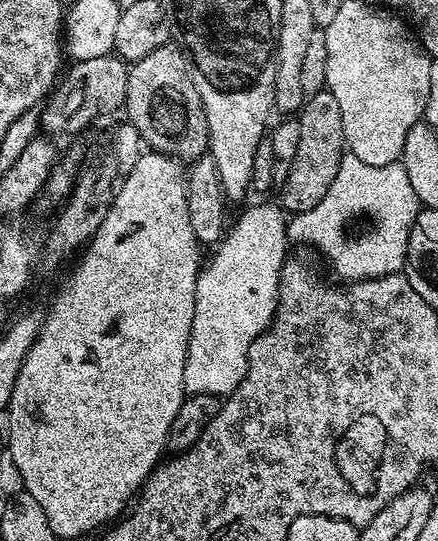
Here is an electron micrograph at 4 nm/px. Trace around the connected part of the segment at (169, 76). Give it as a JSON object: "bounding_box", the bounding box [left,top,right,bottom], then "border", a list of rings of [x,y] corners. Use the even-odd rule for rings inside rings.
{"bounding_box":[123,45,209,161],"border":[[[166,45],[155,49],[155,53],[147,53],[145,59],[138,59],[130,66],[123,114],[127,122],[138,131],[142,144],[148,150],[170,155],[178,161],[200,159],[209,150],[209,130],[203,101],[199,97],[199,89],[195,89],[190,68],[176,46]]]}

